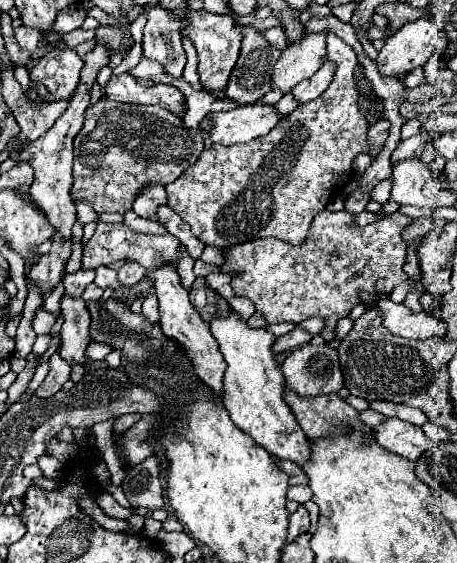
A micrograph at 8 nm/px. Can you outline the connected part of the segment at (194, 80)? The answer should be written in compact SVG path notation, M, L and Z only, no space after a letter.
M183 38L183 47L188 60L183 71L183 77L193 87L194 90L201 90L202 85L200 83L197 71L198 57L196 49L193 47L191 41L187 38Z

